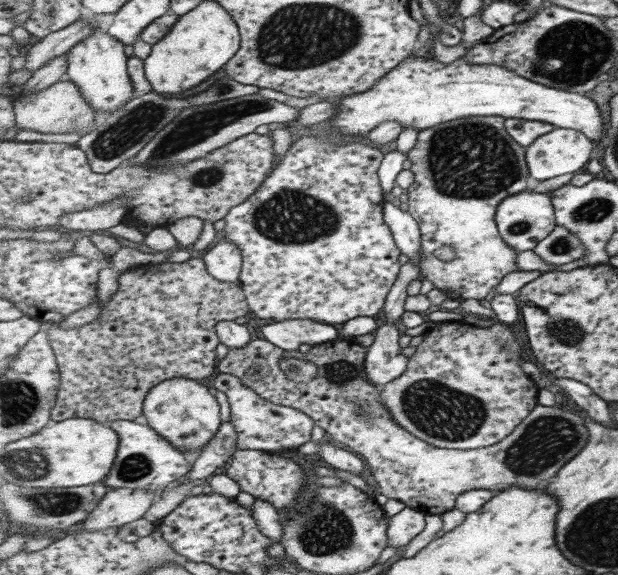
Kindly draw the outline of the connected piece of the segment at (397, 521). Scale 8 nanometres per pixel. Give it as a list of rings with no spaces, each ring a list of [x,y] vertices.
[[[407,506],[404,511],[390,519],[390,526],[387,529],[388,544],[395,547],[406,546],[422,533],[425,524],[425,515]]]

